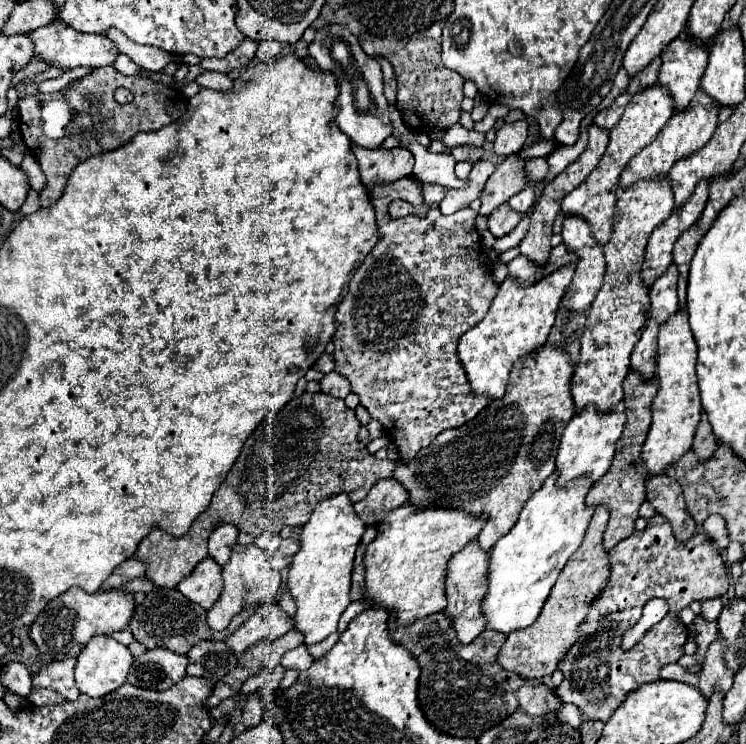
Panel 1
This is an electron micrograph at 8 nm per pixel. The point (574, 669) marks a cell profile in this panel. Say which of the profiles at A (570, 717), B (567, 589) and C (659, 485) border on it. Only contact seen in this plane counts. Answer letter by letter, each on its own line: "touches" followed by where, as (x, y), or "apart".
A: touches (577, 707)
B: touches (590, 608)
C: touches (672, 529)

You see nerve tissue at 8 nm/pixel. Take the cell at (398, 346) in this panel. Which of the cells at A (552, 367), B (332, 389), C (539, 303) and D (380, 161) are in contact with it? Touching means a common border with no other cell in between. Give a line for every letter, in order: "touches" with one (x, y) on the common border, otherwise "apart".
A: touches (444, 431)
B: touches (346, 378)
C: touches (459, 356)
D: touches (391, 182)

